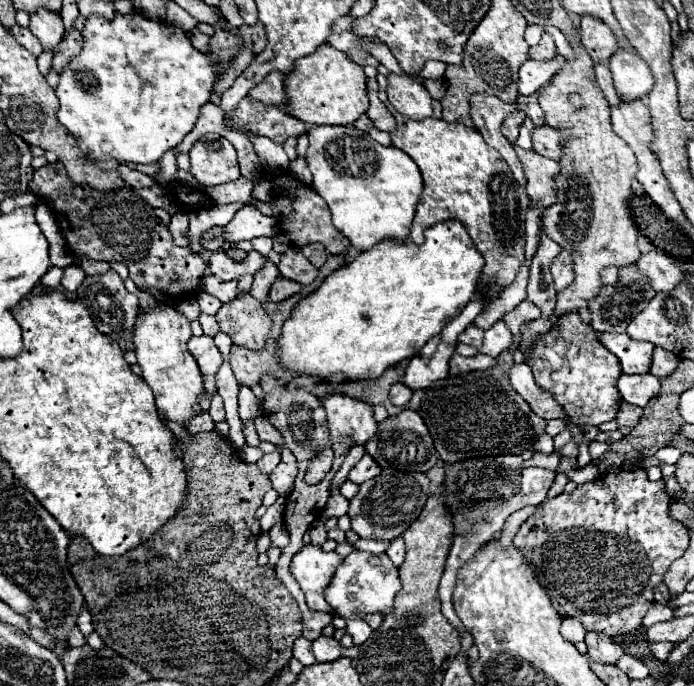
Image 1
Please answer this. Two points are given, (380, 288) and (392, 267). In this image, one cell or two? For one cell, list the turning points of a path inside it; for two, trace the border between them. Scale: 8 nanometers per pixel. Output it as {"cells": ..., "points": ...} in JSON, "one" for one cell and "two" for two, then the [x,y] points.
{"cells":"one","points":[[389,280]]}

